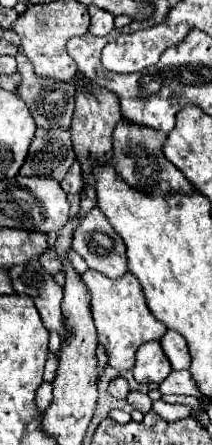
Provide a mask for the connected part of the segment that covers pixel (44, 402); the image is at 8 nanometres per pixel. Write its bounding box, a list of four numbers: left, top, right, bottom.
[36,383,52,413]

